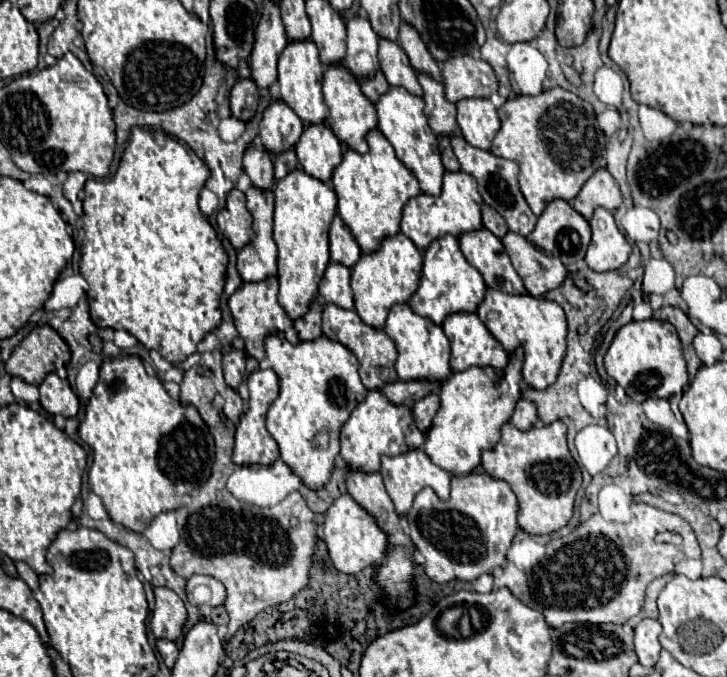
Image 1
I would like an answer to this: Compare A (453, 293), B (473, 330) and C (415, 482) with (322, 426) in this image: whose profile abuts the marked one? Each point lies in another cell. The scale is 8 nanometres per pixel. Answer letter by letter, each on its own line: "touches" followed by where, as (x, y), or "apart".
A: apart
B: apart
C: apart

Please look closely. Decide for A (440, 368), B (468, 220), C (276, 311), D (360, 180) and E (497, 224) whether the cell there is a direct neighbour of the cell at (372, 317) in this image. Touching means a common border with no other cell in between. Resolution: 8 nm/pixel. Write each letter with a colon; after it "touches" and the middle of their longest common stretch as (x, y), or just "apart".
A: touches (390, 309)
B: touches (411, 240)
C: apart
D: touches (381, 240)
E: apart

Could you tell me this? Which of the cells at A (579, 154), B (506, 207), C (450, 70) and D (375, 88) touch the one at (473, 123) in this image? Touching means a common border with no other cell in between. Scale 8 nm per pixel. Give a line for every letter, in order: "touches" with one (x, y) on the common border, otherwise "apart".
A: touches (497, 130)
B: touches (473, 145)
C: touches (472, 97)
D: apart

